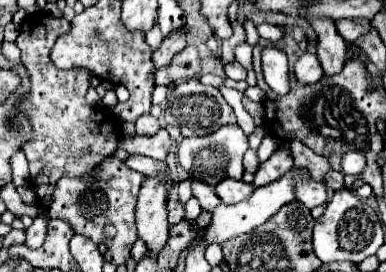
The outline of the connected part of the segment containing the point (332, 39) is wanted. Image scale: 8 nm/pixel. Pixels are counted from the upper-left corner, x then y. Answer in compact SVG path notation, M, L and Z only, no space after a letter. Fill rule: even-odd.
M309 19L311 27L317 31L317 57L321 61L325 75L337 75L343 71L345 61L349 59L349 45L335 29L331 19Z

